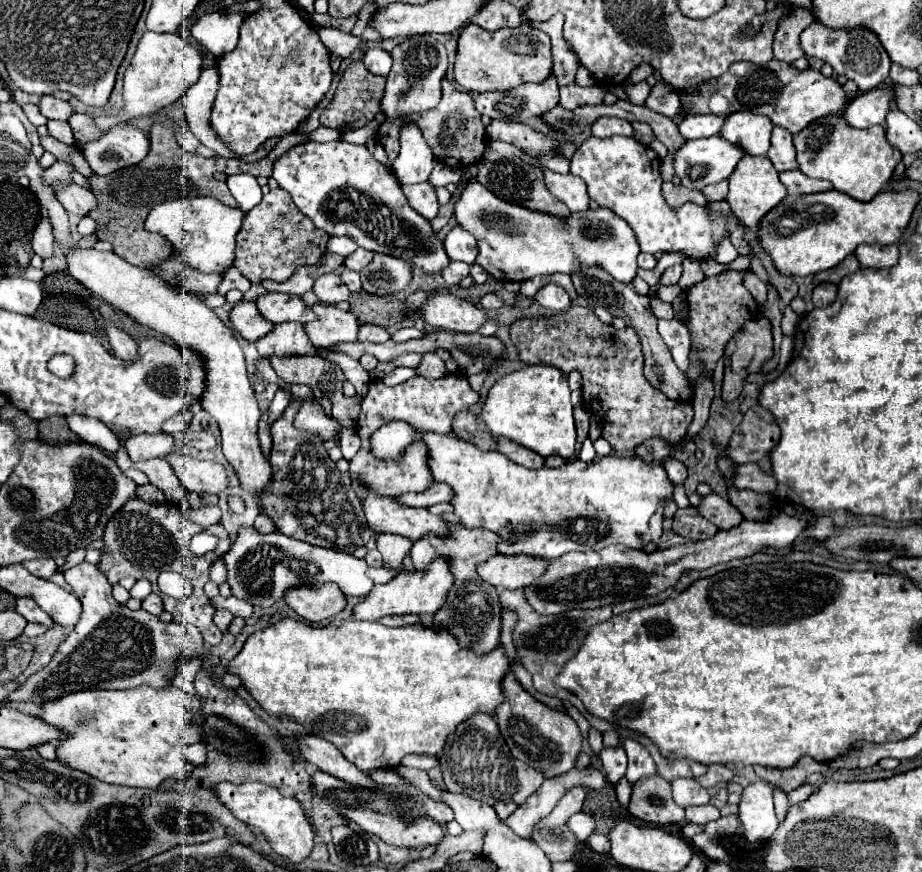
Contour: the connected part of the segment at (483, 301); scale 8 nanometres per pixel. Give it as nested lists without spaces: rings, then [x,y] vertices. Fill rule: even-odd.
[[[489,293],[480,298],[479,304],[486,310],[497,310],[504,305],[504,301],[499,296]]]

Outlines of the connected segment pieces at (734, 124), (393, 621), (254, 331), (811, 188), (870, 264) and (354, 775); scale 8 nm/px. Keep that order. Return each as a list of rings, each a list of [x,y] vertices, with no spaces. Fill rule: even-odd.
[[[736,111],[726,117],[720,131],[724,139],[740,145],[748,155],[766,155],[772,143],[772,121],[758,113]]]
[[[394,615],[394,617],[382,617],[382,625],[390,625],[390,627],[396,627],[396,625],[408,625],[408,623],[418,623],[422,621],[422,617],[418,615]]]
[[[248,301],[238,303],[230,311],[230,321],[236,327],[236,331],[250,343],[256,343],[260,337],[268,335],[274,329],[274,325],[268,319],[260,317],[256,303],[248,303]]]
[[[800,169],[780,173],[780,181],[786,185],[786,189],[788,189],[790,195],[808,195],[808,193],[820,193],[820,191],[834,189],[830,181],[810,179],[804,173],[800,173]]]
[[[858,245],[856,257],[862,269],[888,269],[898,263],[898,247],[878,247],[878,245]]]
[[[296,737],[296,743],[302,757],[314,763],[320,771],[326,771],[350,785],[368,787],[368,789],[376,787],[364,773],[360,773],[350,761],[346,761],[344,755],[330,741],[324,741],[322,737],[304,737],[304,739]]]

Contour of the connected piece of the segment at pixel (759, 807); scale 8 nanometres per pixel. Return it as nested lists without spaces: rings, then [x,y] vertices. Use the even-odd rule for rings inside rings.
[[[766,781],[750,783],[742,793],[740,821],[744,827],[744,837],[752,843],[764,843],[778,827],[772,793],[774,787]]]

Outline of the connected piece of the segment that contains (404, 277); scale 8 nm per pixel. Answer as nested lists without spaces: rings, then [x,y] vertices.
[[[376,253],[374,261],[360,271],[360,277],[366,293],[386,297],[402,291],[412,281],[412,269],[402,259]]]

